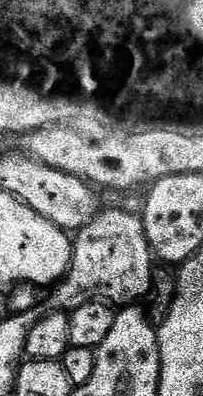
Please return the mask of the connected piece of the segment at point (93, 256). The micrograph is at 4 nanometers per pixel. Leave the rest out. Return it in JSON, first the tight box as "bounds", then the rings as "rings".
{"bounds":[45,208,154,315],"rings":[[[103,208],[86,226],[78,230],[72,241],[70,271],[61,283],[49,290],[45,308],[51,313],[67,315],[84,307],[89,301],[99,301],[111,307],[130,307],[145,295],[154,281],[150,266],[152,254],[142,218],[126,209]]]}

